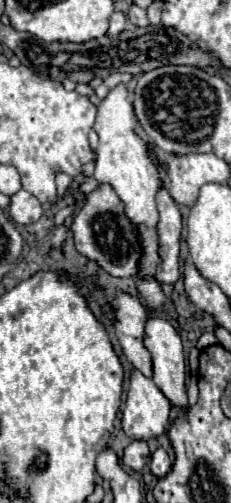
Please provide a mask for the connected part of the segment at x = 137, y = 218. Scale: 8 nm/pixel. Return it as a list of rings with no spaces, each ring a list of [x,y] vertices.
[[[118,84],[100,104],[98,116],[94,122],[94,130],[98,134],[98,148],[96,148],[96,170],[92,174],[94,180],[110,184],[120,200],[126,204],[126,216],[136,222],[138,234],[142,240],[144,248],[144,258],[140,262],[140,274],[136,278],[138,292],[146,298],[148,306],[160,308],[166,302],[166,296],[160,288],[160,284],[154,278],[156,264],[158,264],[158,238],[156,238],[156,220],[158,220],[158,210],[156,210],[156,192],[160,190],[162,180],[166,178],[166,168],[164,166],[154,166],[152,160],[148,158],[150,152],[150,142],[146,142],[142,136],[134,132],[136,128],[136,116],[134,108],[128,102],[128,90],[124,84]]]

